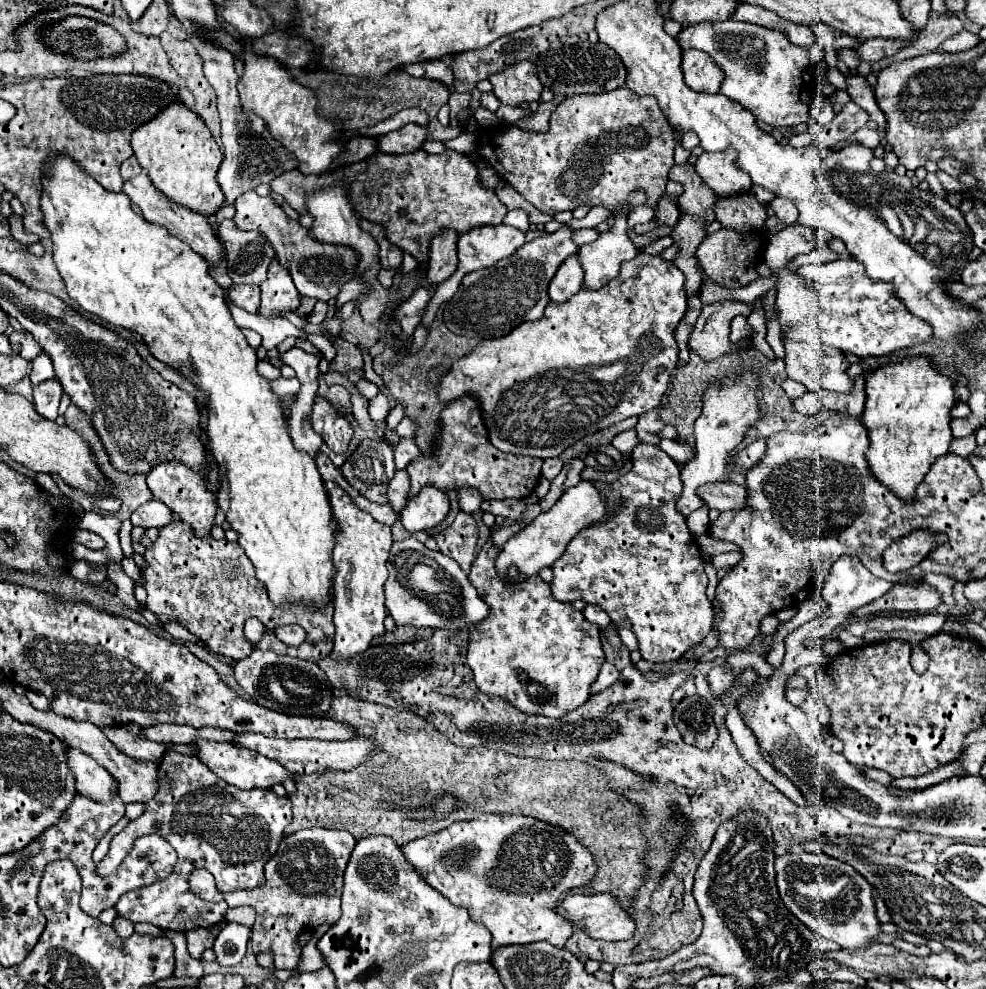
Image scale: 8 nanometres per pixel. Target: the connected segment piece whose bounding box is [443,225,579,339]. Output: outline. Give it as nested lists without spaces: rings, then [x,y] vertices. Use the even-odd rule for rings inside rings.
[[[563,225],[557,233],[541,235],[525,243],[515,255],[499,261],[493,267],[471,271],[463,277],[457,293],[443,309],[445,325],[455,335],[475,337],[475,339],[497,339],[511,333],[525,321],[541,319],[549,295],[547,285],[553,279],[559,265],[579,251],[579,245],[573,243],[573,227]]]

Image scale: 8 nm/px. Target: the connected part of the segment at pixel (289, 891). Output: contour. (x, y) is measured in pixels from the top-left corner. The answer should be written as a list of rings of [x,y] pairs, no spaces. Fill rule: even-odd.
[[[323,827],[301,829],[279,843],[277,853],[265,865],[265,883],[261,887],[225,895],[229,907],[251,905],[257,911],[251,929],[251,945],[255,953],[271,949],[275,955],[275,969],[297,967],[301,947],[295,947],[295,935],[299,935],[303,927],[319,927],[339,919],[343,873],[353,847],[355,839],[347,831]]]

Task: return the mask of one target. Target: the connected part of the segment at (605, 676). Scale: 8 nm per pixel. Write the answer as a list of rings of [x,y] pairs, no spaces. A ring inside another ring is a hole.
[[[605,661],[603,667],[599,669],[599,677],[597,677],[597,681],[595,681],[593,687],[591,687],[591,693],[599,693],[599,691],[611,687],[611,683],[615,683],[617,679],[619,679],[619,671],[617,671],[617,667],[615,667],[613,663]]]

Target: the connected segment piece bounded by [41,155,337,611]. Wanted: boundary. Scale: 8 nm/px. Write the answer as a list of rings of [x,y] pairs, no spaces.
[[[65,155],[49,161],[45,171],[49,171],[49,177],[43,179],[41,209],[45,213],[45,225],[51,231],[55,265],[67,285],[69,297],[87,313],[115,327],[139,333],[157,361],[175,369],[197,389],[209,393],[205,433],[207,451],[219,471],[217,507],[225,513],[231,529],[237,531],[239,545],[245,549],[257,579],[267,587],[267,595],[275,605],[303,603],[313,611],[325,607],[333,599],[337,571],[333,565],[337,521],[329,493],[313,457],[295,449],[281,399],[271,391],[269,381],[257,373],[259,359],[231,317],[225,301],[227,291],[211,277],[209,263],[201,255],[185,243],[179,243],[179,239],[173,239],[165,227],[137,215],[125,193],[105,191]]]

